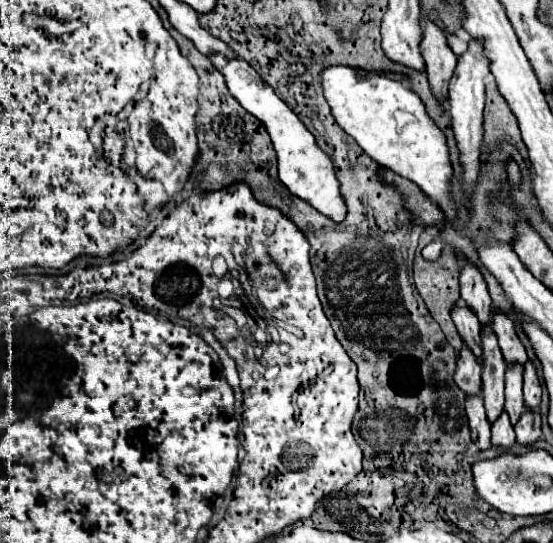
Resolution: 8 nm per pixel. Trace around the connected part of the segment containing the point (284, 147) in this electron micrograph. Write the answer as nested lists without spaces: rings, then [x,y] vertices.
[[[216,51],[206,57],[216,67],[216,71],[220,71],[224,75],[230,95],[248,113],[252,113],[256,119],[260,119],[266,125],[266,131],[270,133],[272,145],[278,153],[280,181],[290,189],[290,193],[308,201],[314,209],[318,209],[326,217],[334,219],[334,221],[342,221],[346,217],[346,207],[344,207],[344,199],[338,189],[338,181],[334,177],[332,163],[330,163],[328,155],[316,145],[312,133],[300,123],[296,113],[274,93],[274,89],[270,89],[270,85],[266,85],[266,81],[262,81],[262,77],[250,67],[248,61],[244,61],[240,57],[228,59],[226,55],[216,53]]]

